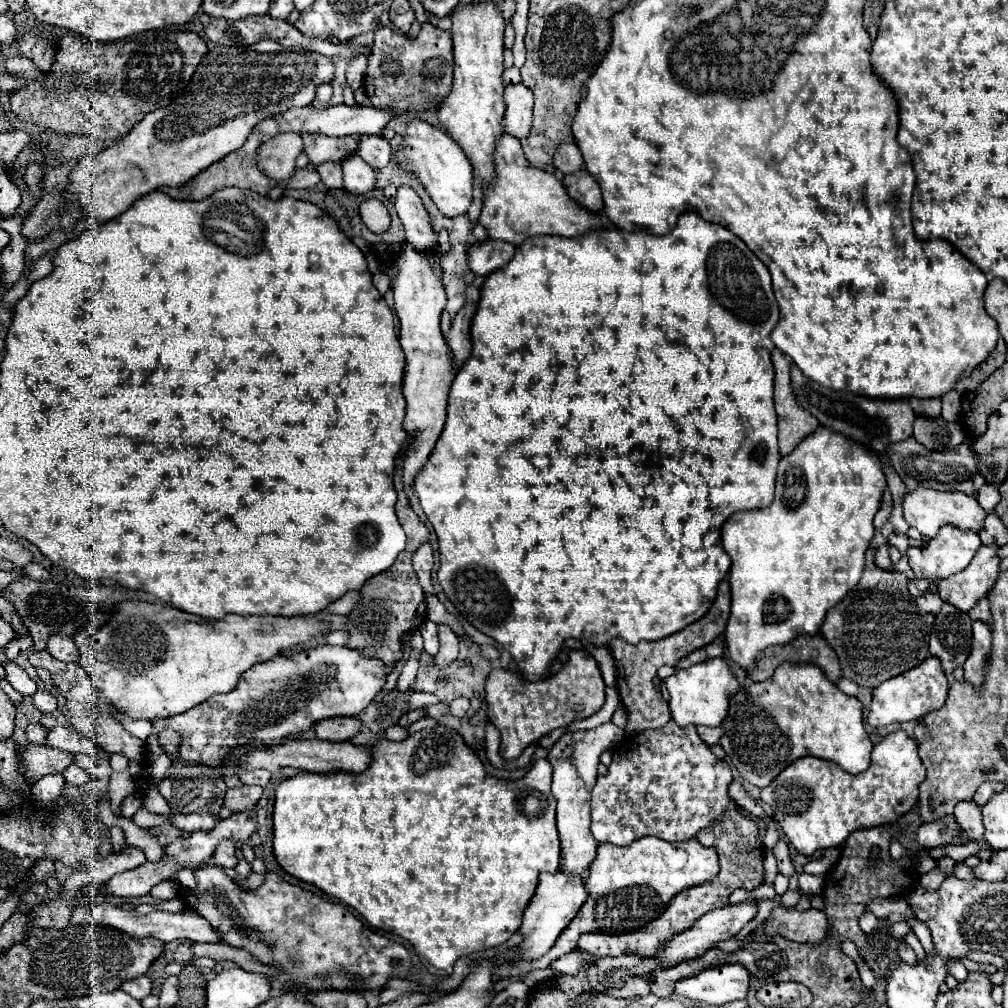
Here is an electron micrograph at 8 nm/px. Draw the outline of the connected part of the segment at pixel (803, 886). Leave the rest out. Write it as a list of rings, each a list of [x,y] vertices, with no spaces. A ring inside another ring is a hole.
[[[800,874],[800,890],[818,894],[818,890],[820,890],[820,888],[822,888],[822,878],[820,878],[820,876],[812,876],[812,874]]]

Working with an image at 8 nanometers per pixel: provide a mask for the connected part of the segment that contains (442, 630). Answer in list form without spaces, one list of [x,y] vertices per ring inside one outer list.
[[[438,624],[438,640],[440,640],[440,652],[436,654],[436,664],[440,668],[446,668],[458,658],[458,636],[450,630],[446,624]]]

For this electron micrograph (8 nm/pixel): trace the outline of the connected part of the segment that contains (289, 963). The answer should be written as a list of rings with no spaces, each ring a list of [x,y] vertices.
[[[200,866],[200,868],[194,870],[194,876],[196,876],[196,882],[198,882],[198,888],[188,890],[188,888],[180,886],[178,888],[178,898],[188,908],[192,908],[200,916],[204,916],[226,944],[236,946],[236,948],[244,948],[250,954],[254,954],[262,964],[268,964],[268,966],[276,968],[278,976],[274,980],[270,980],[272,982],[270,996],[284,994],[284,990],[282,990],[284,982],[300,984],[306,990],[312,990],[312,992],[324,990],[324,978],[332,970],[346,970],[352,976],[360,976],[362,978],[360,984],[364,986],[364,990],[378,994],[380,988],[390,978],[394,978],[394,976],[406,978],[406,974],[410,970],[410,954],[402,944],[366,928],[362,924],[362,920],[358,916],[354,916],[346,906],[328,902],[328,900],[324,900],[324,898],[320,898],[312,892],[302,890],[300,886],[292,886],[292,884],[284,882],[278,874],[268,872],[262,886],[256,888],[256,890],[250,890],[250,892],[240,890],[240,886],[236,886],[234,880],[220,866]]]

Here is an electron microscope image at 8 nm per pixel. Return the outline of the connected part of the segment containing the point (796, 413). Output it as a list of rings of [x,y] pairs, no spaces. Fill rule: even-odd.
[[[772,350],[772,364],[776,370],[774,378],[774,406],[778,412],[778,440],[780,440],[780,454],[788,456],[794,446],[812,434],[820,422],[796,404],[796,396],[792,396],[790,386],[790,366],[792,362],[778,350]]]

